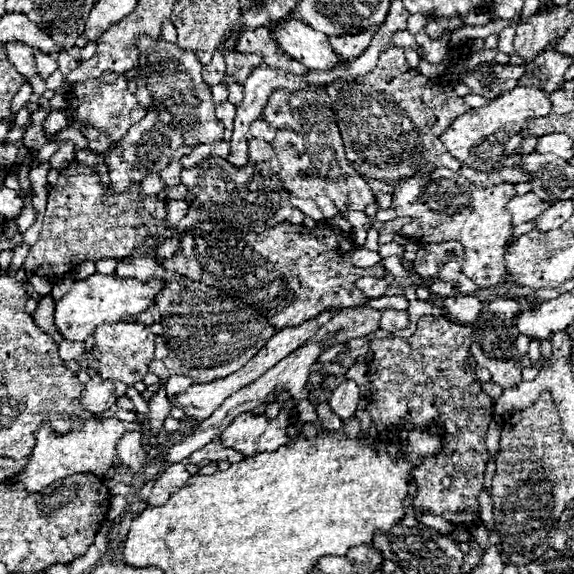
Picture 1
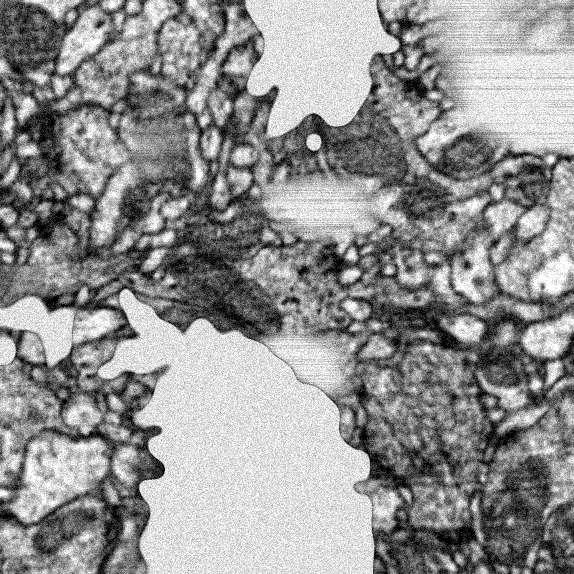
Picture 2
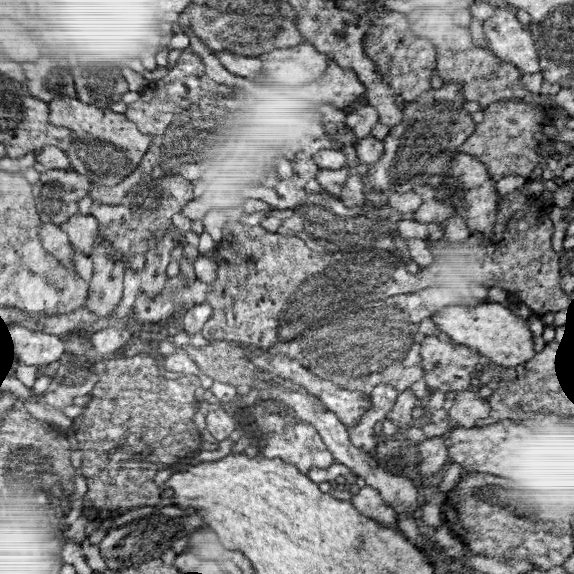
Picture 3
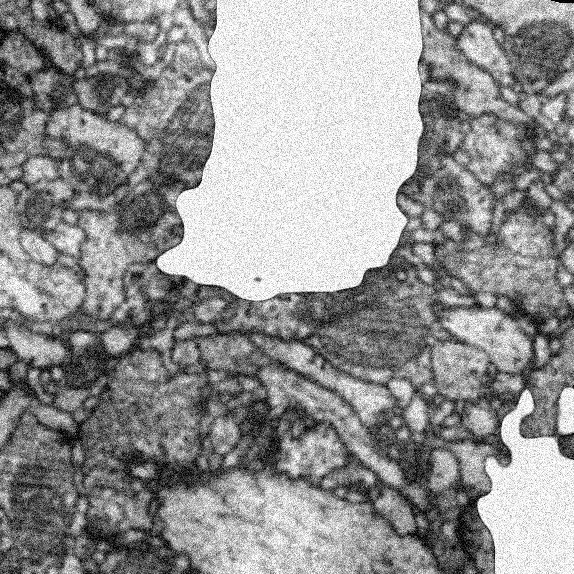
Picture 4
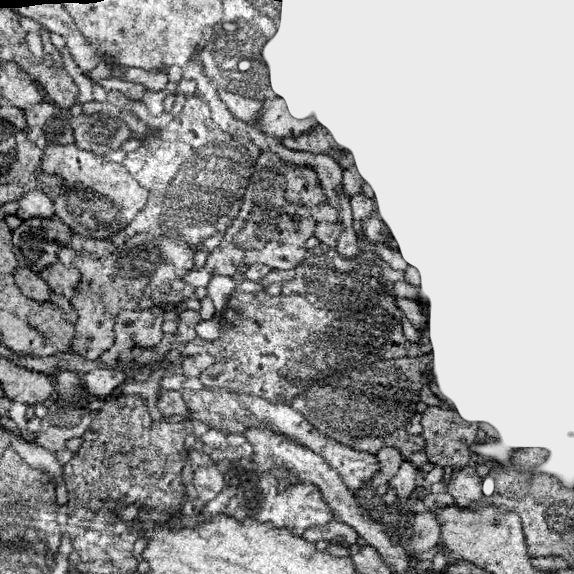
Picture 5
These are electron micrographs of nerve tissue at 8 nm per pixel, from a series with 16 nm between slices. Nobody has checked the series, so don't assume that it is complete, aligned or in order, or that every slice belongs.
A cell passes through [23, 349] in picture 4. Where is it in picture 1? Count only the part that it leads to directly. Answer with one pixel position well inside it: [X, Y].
[544, 321]

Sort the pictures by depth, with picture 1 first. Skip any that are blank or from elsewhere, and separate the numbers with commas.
1, 4, 5, 2, 3

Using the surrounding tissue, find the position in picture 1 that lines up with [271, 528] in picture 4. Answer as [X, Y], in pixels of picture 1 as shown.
[286, 494]

